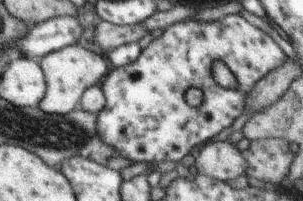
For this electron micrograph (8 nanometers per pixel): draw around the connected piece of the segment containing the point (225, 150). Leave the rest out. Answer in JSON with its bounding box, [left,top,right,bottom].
[195,135,248,182]

